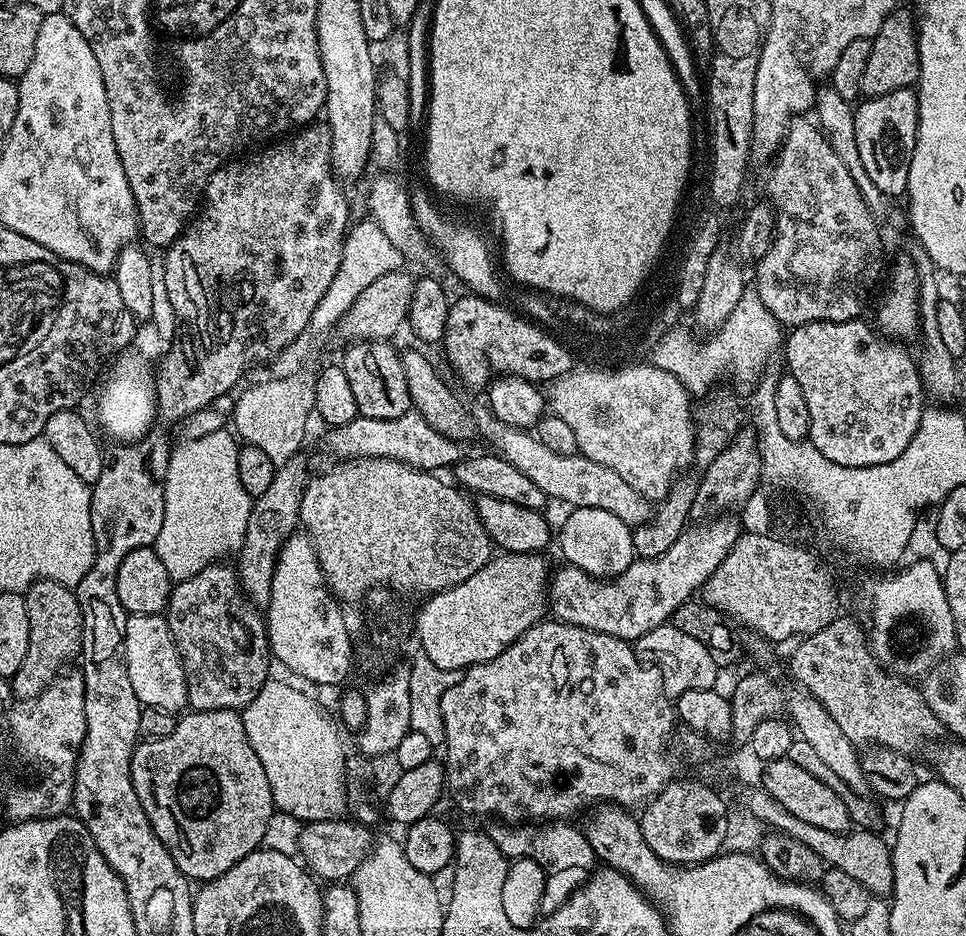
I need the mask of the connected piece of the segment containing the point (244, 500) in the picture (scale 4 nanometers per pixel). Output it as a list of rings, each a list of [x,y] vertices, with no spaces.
[[[221,430],[214,434],[206,434],[204,438],[184,440],[175,449],[171,449],[166,461],[168,473],[163,473],[164,485],[164,517],[162,530],[158,530],[158,538],[154,545],[158,558],[162,558],[162,566],[166,566],[168,576],[179,582],[198,574],[207,564],[215,564],[227,552],[235,553],[246,538],[246,526],[250,522],[254,497],[242,490],[242,482],[238,482],[238,454],[241,445],[231,431]]]

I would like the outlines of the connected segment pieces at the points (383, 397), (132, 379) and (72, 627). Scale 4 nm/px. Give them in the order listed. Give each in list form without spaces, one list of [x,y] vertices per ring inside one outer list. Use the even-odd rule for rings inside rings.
[[[365,340],[347,345],[342,359],[346,379],[354,389],[354,402],[358,402],[361,416],[393,420],[402,418],[412,408],[410,390],[406,386],[406,374],[402,370],[401,353],[392,349],[387,340]]]
[[[120,354],[115,357],[116,365],[100,392],[100,401],[96,404],[96,416],[104,427],[105,437],[113,436],[116,440],[128,440],[124,442],[140,442],[145,439],[148,427],[152,424],[152,416],[157,415],[156,386],[153,373],[148,372],[144,360],[140,356],[128,356]]]
[[[33,580],[32,584],[23,593],[26,602],[26,618],[30,618],[30,646],[26,650],[26,658],[22,662],[20,671],[14,677],[14,684],[21,688],[21,693],[35,694],[52,683],[61,675],[67,660],[77,659],[80,656],[80,643],[84,637],[84,619],[80,613],[80,604],[76,600],[73,589],[53,580]]]

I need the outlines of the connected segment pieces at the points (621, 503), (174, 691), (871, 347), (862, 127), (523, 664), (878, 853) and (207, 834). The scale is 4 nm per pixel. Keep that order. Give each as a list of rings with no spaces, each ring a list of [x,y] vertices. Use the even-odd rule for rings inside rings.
[[[481,406],[474,412],[474,428],[496,447],[493,449],[499,455],[518,466],[518,470],[522,470],[522,474],[531,478],[549,497],[563,498],[565,502],[570,502],[573,509],[607,510],[614,514],[614,518],[622,518],[622,522],[629,526],[645,524],[654,511],[653,501],[638,494],[638,490],[634,490],[634,486],[630,486],[630,482],[625,482],[619,474],[614,474],[610,466],[602,466],[602,462],[594,462],[579,454],[554,454],[554,450],[546,450],[546,446],[542,446],[542,442],[531,431],[506,426],[506,422],[499,420],[487,406]]]
[[[129,615],[124,635],[124,661],[130,686],[134,686],[134,694],[143,707],[158,706],[158,710],[170,710],[177,714],[188,708],[186,674],[170,634],[170,626],[163,615]]]
[[[857,318],[846,322],[803,324],[787,333],[782,348],[788,359],[787,371],[798,378],[798,386],[802,386],[802,394],[806,397],[806,407],[810,409],[808,440],[822,454],[826,454],[830,462],[855,468],[894,462],[894,458],[906,450],[910,438],[914,438],[926,404],[917,361],[912,360],[901,343],[880,337],[862,321]]]
[[[903,88],[881,96],[870,96],[861,99],[854,111],[854,138],[858,138],[858,155],[862,158],[862,166],[866,166],[866,174],[870,174],[870,182],[882,190],[885,198],[903,197],[908,191],[910,158],[914,154],[918,134],[918,98],[915,91]]]
[[[555,618],[545,619],[530,630],[526,630],[526,634],[522,634],[510,647],[502,650],[498,658],[488,660],[485,664],[471,665],[465,671],[462,680],[445,691],[440,704],[441,722],[444,724],[442,763],[446,792],[448,796],[452,795],[453,802],[462,811],[473,812],[476,816],[492,816],[488,818],[499,818],[504,822],[540,822],[545,818],[568,818],[571,817],[568,816],[571,812],[576,812],[579,808],[591,809],[601,802],[632,810],[635,809],[635,804],[637,806],[647,804],[666,785],[671,784],[677,775],[676,768],[672,765],[672,756],[668,753],[668,740],[670,744],[678,724],[673,697],[664,693],[658,670],[649,668],[647,664],[641,662],[631,643],[607,636],[606,633],[561,623]]]
[[[796,818],[796,824],[800,824],[800,828],[796,828],[796,832],[789,836],[814,850],[824,860],[825,865],[838,868],[850,877],[858,879],[871,895],[886,896],[891,893],[894,882],[891,847],[878,836],[879,833],[861,828],[848,833],[826,831],[800,818]]]
[[[188,710],[177,719],[174,730],[166,738],[144,740],[132,751],[130,774],[134,782],[134,794],[146,810],[146,818],[158,834],[162,846],[170,850],[170,858],[182,870],[189,881],[207,882],[217,880],[230,866],[242,862],[263,842],[266,824],[274,805],[270,782],[250,738],[246,738],[243,715],[237,710]]]

